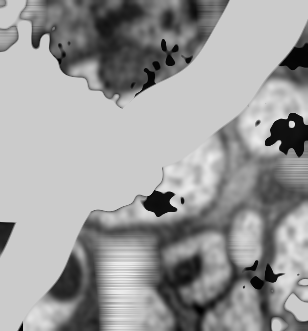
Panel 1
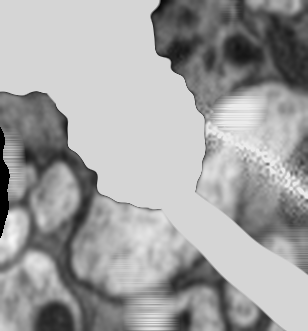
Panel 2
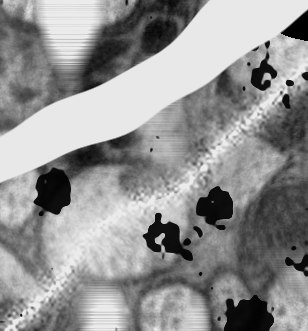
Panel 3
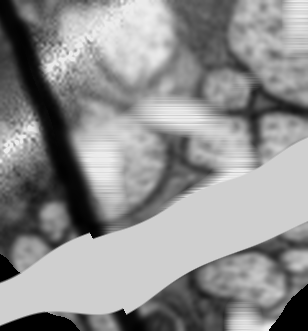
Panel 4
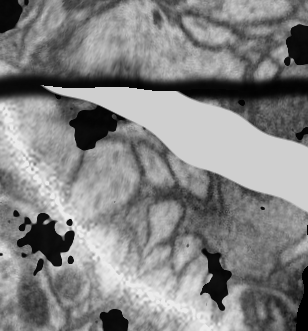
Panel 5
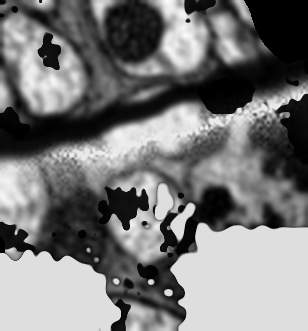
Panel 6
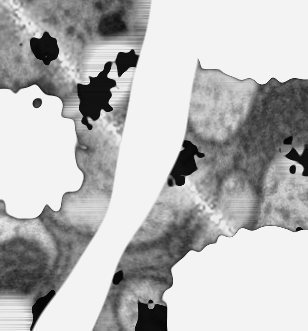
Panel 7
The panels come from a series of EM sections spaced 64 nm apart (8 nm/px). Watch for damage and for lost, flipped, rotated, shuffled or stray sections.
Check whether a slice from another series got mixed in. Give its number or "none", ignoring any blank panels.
5

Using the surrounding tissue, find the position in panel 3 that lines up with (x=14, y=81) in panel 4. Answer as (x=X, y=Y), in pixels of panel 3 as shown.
(x=84, y=70)

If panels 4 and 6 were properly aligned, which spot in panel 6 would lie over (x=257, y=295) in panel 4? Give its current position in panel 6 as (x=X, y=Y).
(x=27, y=26)

